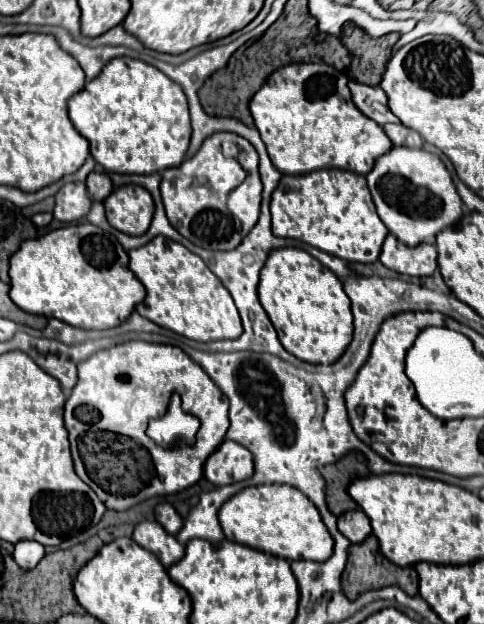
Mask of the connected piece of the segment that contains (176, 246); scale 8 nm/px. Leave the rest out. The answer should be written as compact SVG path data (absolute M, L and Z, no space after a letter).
M154 237L144 247L128 251L128 255L132 273L146 287L144 301L136 305L136 311L142 317L194 341L236 339L242 333L240 313L232 295L206 263L184 245L168 237Z

